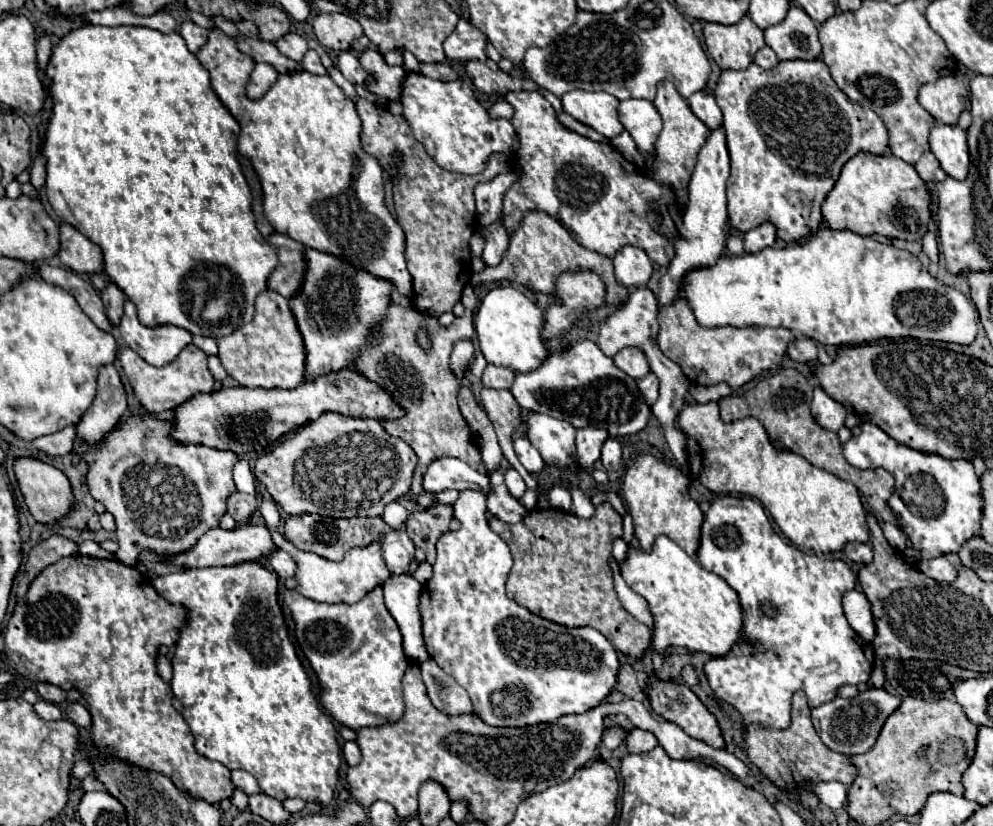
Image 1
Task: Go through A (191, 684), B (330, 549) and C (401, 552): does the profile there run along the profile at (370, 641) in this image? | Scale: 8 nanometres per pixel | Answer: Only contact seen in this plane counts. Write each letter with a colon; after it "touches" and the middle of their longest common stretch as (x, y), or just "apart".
A: touches (324, 709)
B: apart
C: apart

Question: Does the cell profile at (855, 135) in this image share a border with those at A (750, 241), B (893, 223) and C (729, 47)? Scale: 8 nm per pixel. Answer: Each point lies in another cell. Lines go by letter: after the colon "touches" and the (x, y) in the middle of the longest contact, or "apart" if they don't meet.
A: touches (765, 222)
B: touches (839, 175)
C: touches (737, 69)

